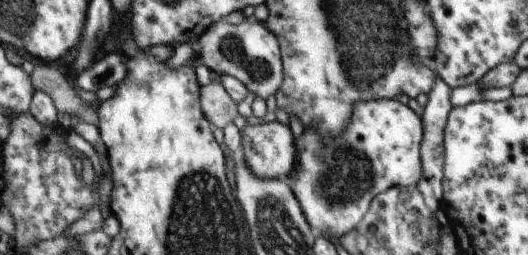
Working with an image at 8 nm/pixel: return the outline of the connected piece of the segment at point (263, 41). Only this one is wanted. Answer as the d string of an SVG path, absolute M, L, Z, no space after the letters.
M247 18L241 24L230 24L226 19L220 19L211 24L198 41L202 45L202 64L209 68L214 77L233 76L245 84L250 92L266 100L280 88L283 62L279 42L261 21Z

